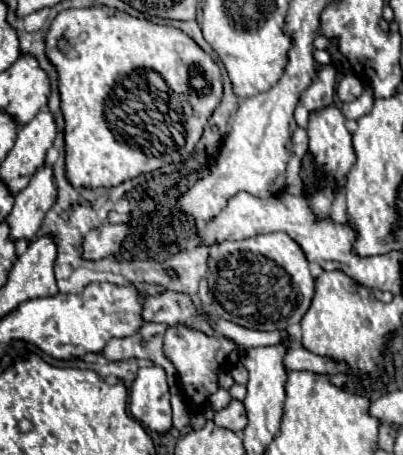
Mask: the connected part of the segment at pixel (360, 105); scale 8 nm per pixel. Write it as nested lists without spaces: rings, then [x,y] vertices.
[[[363,83],[363,85],[365,85],[363,95],[357,97],[355,101],[351,101],[351,103],[343,103],[343,107],[341,107],[341,111],[343,111],[343,115],[347,119],[359,119],[359,117],[367,115],[371,111],[371,107],[373,107],[373,99],[375,99],[373,89],[367,83]]]

